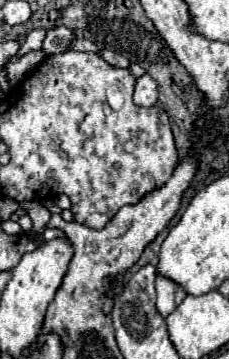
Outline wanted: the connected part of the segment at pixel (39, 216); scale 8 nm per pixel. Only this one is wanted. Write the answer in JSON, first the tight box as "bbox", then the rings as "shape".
{"bbox":[21,201,51,233],"shape":[[[25,201],[25,203],[21,203],[21,209],[23,209],[23,211],[29,211],[29,217],[31,217],[31,221],[33,221],[33,231],[35,231],[35,233],[41,233],[41,231],[45,229],[49,217],[51,217],[49,209],[43,207],[43,205],[37,203],[37,201]]]}

